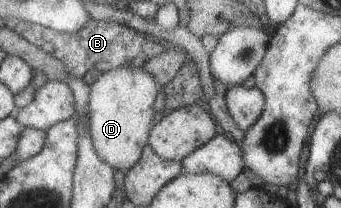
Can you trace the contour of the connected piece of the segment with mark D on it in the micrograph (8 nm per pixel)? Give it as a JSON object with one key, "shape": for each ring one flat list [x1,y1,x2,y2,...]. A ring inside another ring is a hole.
{"shape":[[118,66,102,71,89,87,88,123,94,151,105,164,125,174,140,158,142,148,147,146,148,132,153,126,155,114,152,105,160,91,158,84,146,70]]}

